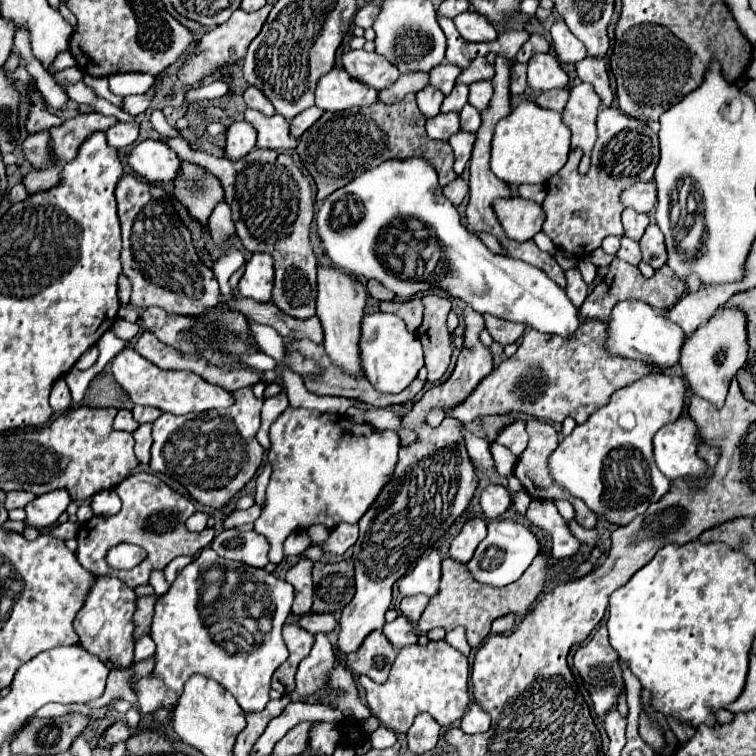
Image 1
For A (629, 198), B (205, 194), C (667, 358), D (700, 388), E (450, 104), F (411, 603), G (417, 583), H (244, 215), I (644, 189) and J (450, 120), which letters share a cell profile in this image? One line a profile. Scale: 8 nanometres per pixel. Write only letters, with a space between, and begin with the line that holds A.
A I
B
C
D
E
F
G
H
J

